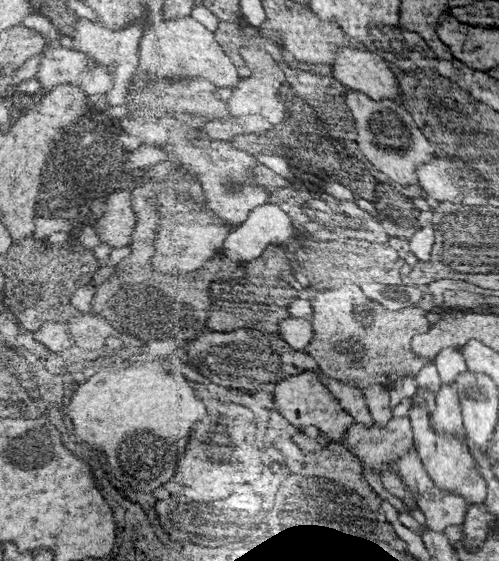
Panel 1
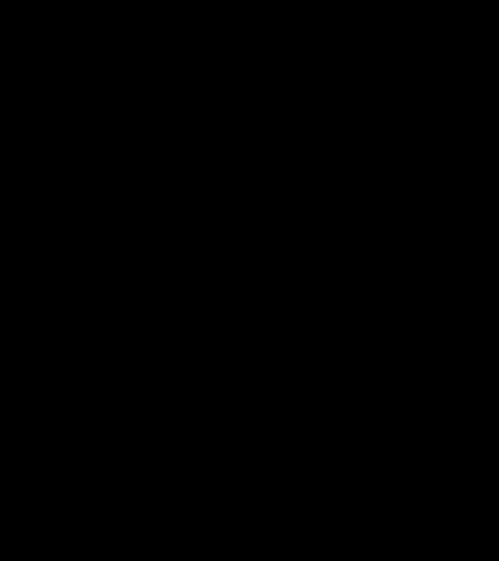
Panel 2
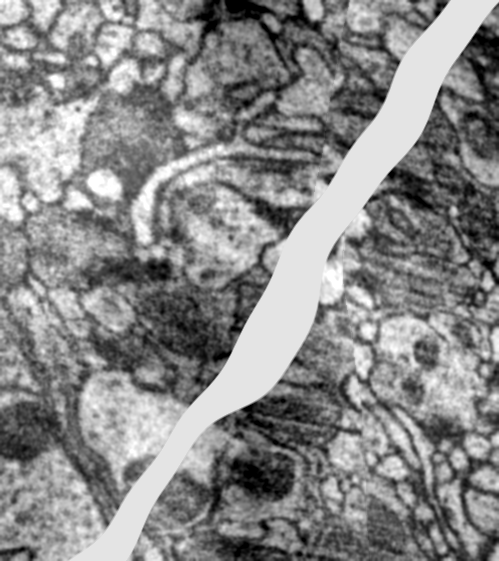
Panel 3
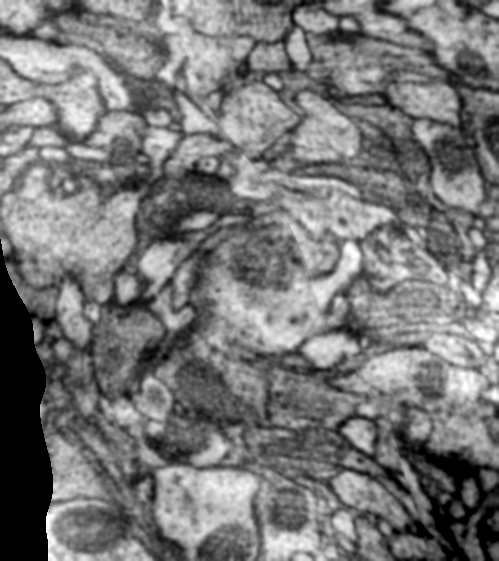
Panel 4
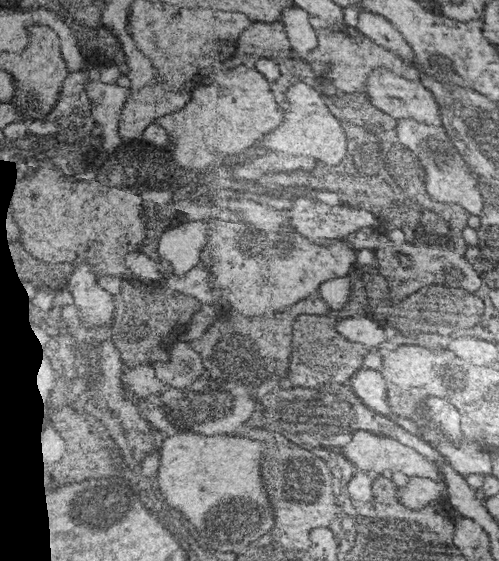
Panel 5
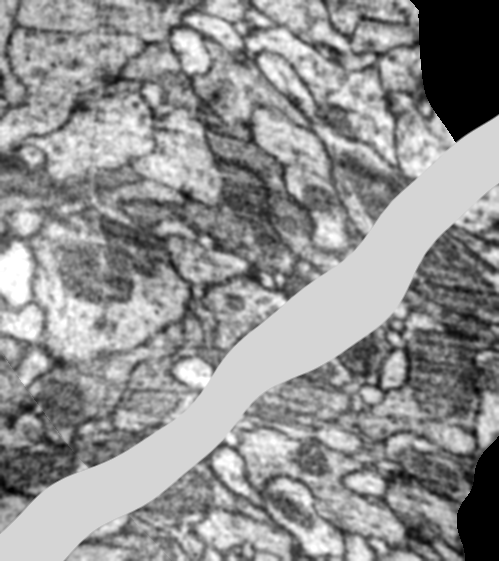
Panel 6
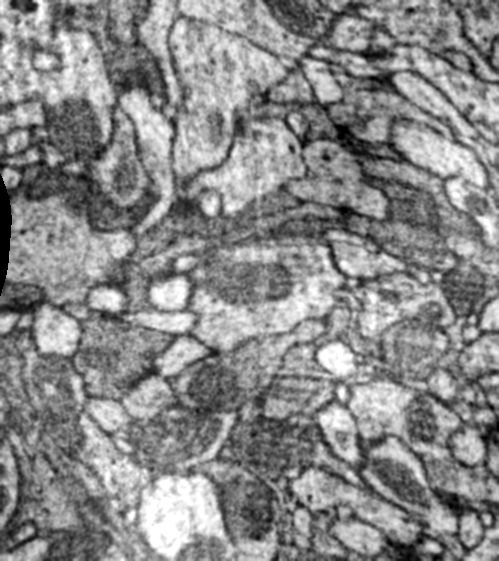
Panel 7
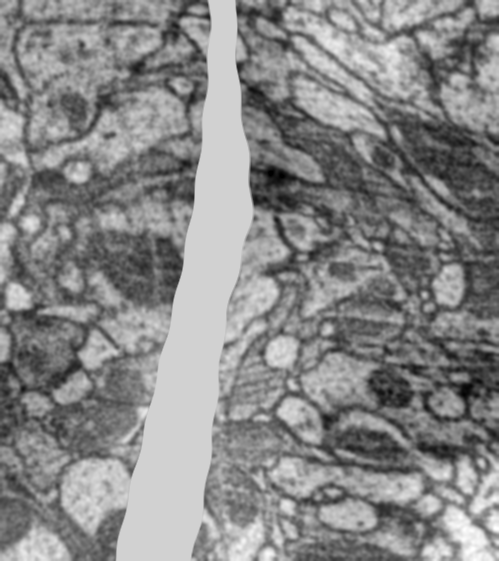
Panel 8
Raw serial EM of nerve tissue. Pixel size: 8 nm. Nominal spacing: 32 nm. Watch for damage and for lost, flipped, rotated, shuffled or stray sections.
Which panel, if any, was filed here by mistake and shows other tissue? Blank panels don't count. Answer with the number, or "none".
none

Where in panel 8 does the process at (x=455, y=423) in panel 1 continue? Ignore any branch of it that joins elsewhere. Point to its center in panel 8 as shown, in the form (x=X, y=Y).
(x=497, y=521)

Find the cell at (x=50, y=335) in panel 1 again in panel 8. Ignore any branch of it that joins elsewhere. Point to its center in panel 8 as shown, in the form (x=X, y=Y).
(x=38, y=405)

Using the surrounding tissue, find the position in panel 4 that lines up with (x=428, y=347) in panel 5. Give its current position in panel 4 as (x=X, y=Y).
(x=403, y=350)

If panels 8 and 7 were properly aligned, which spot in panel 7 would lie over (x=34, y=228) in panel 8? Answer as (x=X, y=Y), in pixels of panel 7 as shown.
(x=151, y=249)

